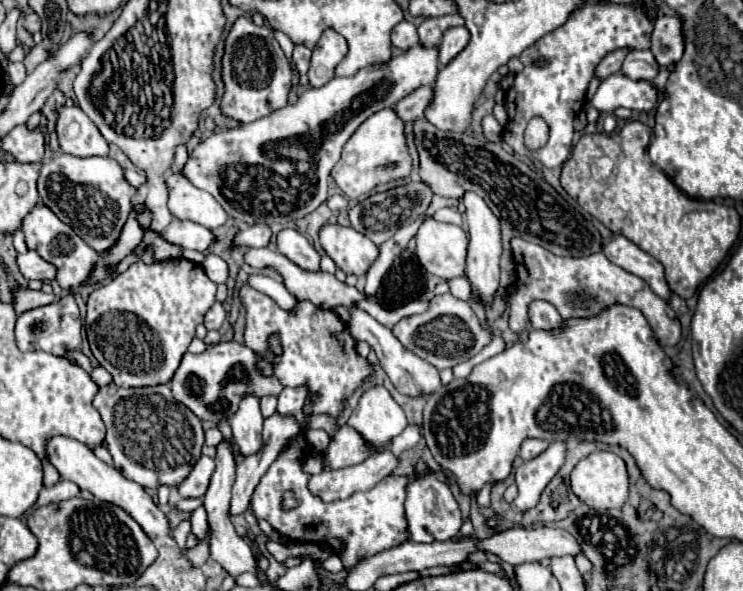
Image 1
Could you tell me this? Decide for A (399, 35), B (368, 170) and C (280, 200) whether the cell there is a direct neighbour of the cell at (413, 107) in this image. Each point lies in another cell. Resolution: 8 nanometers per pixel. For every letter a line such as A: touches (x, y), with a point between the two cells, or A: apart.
A: apart
B: touches (397, 114)
C: touches (413, 91)

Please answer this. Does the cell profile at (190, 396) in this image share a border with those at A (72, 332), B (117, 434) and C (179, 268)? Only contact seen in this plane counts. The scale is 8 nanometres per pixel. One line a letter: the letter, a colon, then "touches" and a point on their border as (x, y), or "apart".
A: apart
B: touches (185, 405)
C: touches (177, 367)

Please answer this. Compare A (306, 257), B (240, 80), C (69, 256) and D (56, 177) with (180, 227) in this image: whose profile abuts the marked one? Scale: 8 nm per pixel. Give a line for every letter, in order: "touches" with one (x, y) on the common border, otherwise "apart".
A: apart
B: apart
C: apart
D: touches (171, 241)

